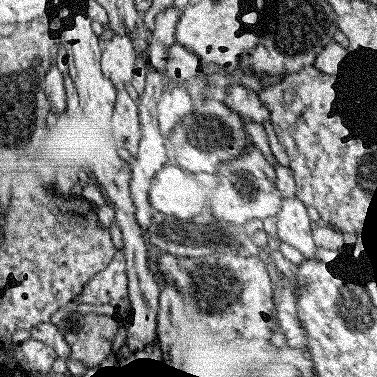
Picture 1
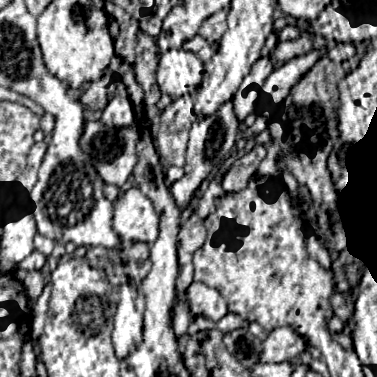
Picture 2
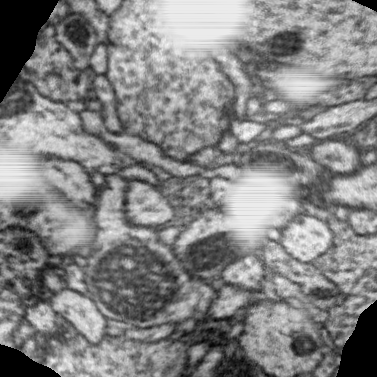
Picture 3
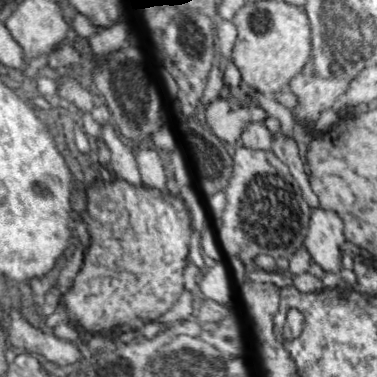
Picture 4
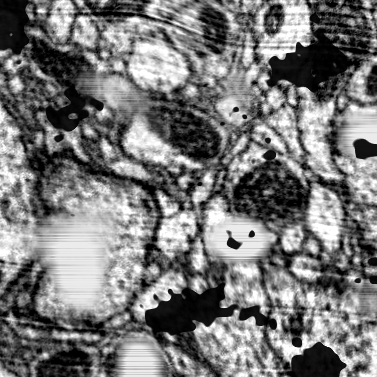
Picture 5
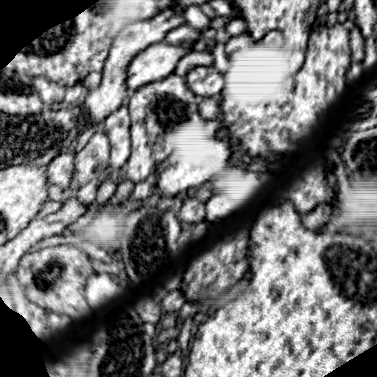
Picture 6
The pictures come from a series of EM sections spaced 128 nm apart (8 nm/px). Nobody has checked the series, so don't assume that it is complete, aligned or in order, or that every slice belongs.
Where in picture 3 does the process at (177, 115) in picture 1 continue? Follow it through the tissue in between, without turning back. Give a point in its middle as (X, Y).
(246, 271)

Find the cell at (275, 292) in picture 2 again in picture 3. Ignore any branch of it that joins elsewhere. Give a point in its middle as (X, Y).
(161, 79)

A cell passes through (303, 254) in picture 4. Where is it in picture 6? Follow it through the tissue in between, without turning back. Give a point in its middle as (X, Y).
(206, 81)

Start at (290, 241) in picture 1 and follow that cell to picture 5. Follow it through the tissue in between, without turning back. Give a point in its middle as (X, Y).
(326, 212)

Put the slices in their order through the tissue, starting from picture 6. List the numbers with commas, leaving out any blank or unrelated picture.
6, 5, 4, 3, 2, 1

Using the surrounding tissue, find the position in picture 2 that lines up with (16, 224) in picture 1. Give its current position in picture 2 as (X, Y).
(295, 230)

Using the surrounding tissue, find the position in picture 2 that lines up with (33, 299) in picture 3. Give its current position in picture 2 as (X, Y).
(0, 276)

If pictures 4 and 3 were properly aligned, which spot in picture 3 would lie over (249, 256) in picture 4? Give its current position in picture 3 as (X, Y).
(106, 237)

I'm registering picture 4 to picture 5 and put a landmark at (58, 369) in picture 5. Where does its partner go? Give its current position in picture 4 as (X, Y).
(100, 371)

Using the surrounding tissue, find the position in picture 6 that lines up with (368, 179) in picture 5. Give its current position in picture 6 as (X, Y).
(98, 41)

